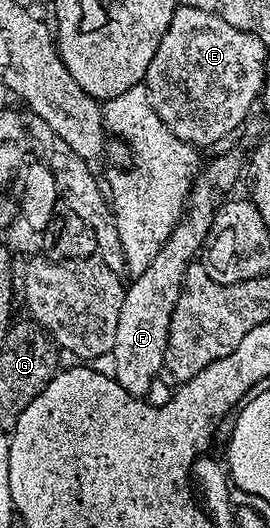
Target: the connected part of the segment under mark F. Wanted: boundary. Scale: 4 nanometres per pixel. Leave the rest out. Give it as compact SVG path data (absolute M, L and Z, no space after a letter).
M220 155L209 167L207 164L192 188L190 206L185 210L184 218L172 230L158 257L154 257L154 261L146 265L146 273L135 276L132 283L127 284L122 309L118 313L118 333L114 333L114 349L110 352L110 359L113 359L111 370L118 385L122 385L122 389L126 389L131 395L147 396L147 391L155 385L160 371L162 375L165 370L164 358L170 321L174 305L178 305L188 267L197 262L207 244L212 217L222 199L220 194L230 190L239 175L241 178L242 159L240 163L236 155Z

